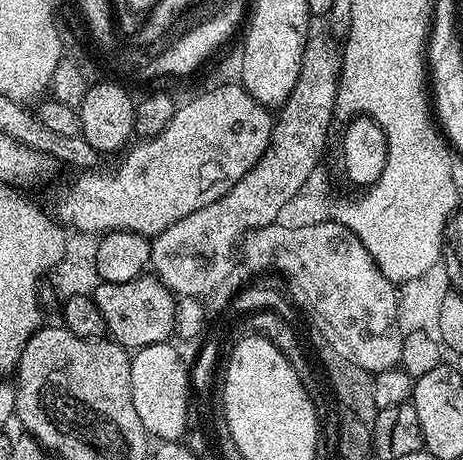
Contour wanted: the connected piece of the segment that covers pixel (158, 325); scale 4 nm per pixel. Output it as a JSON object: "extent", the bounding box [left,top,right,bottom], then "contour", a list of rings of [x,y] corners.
{"extent":[93,273,176,349],"contour":[[[144,273],[124,283],[99,282],[93,292],[97,309],[105,317],[107,335],[128,349],[166,343],[175,335],[176,296],[154,274]]]}

